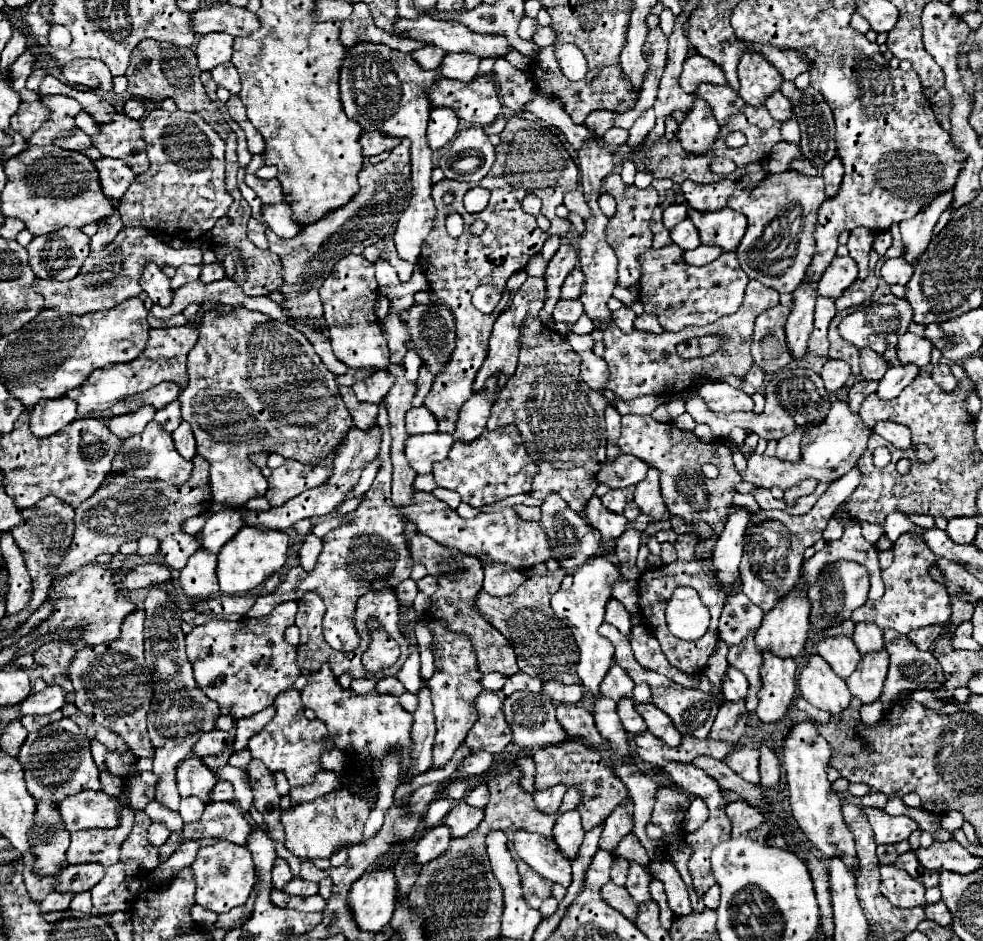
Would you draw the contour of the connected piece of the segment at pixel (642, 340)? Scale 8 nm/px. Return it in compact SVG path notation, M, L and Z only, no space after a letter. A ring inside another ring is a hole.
M750 279L746 287L746 297L740 309L732 315L720 317L718 321L706 325L706 327L686 327L682 331L664 333L650 333L650 331L632 331L632 333L622 333L614 323L610 329L604 329L604 345L606 353L604 359L610 369L610 381L608 389L616 393L622 401L632 401L642 395L670 395L670 393L684 393L692 387L698 387L708 381L724 381L728 375L734 375L738 379L744 379L744 375L750 371L752 361L750 361L750 341L752 341L752 331L754 331L754 321L756 317L770 309L776 307L778 301L778 291L768 289L756 279ZM712 331L732 331L732 345L724 345L718 353L712 353L710 357L700 357L694 361L682 361L676 353L676 345L681 341L696 337L696 335L708 335Z

